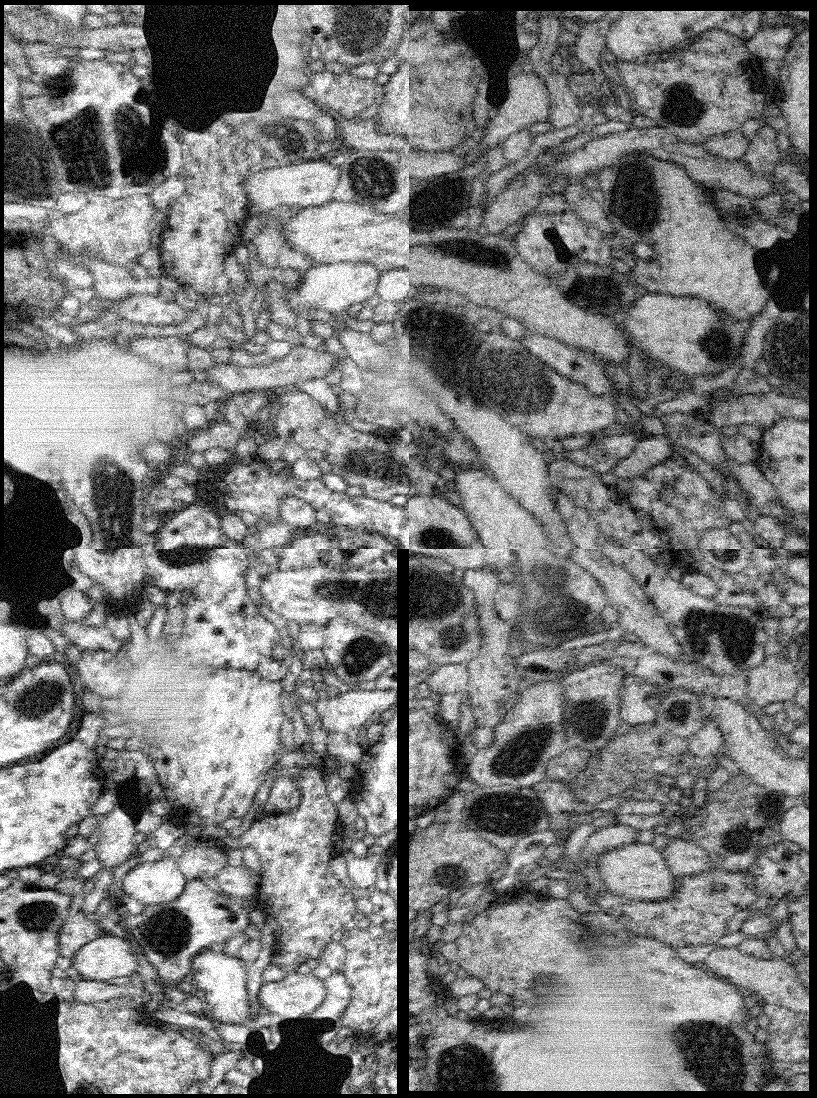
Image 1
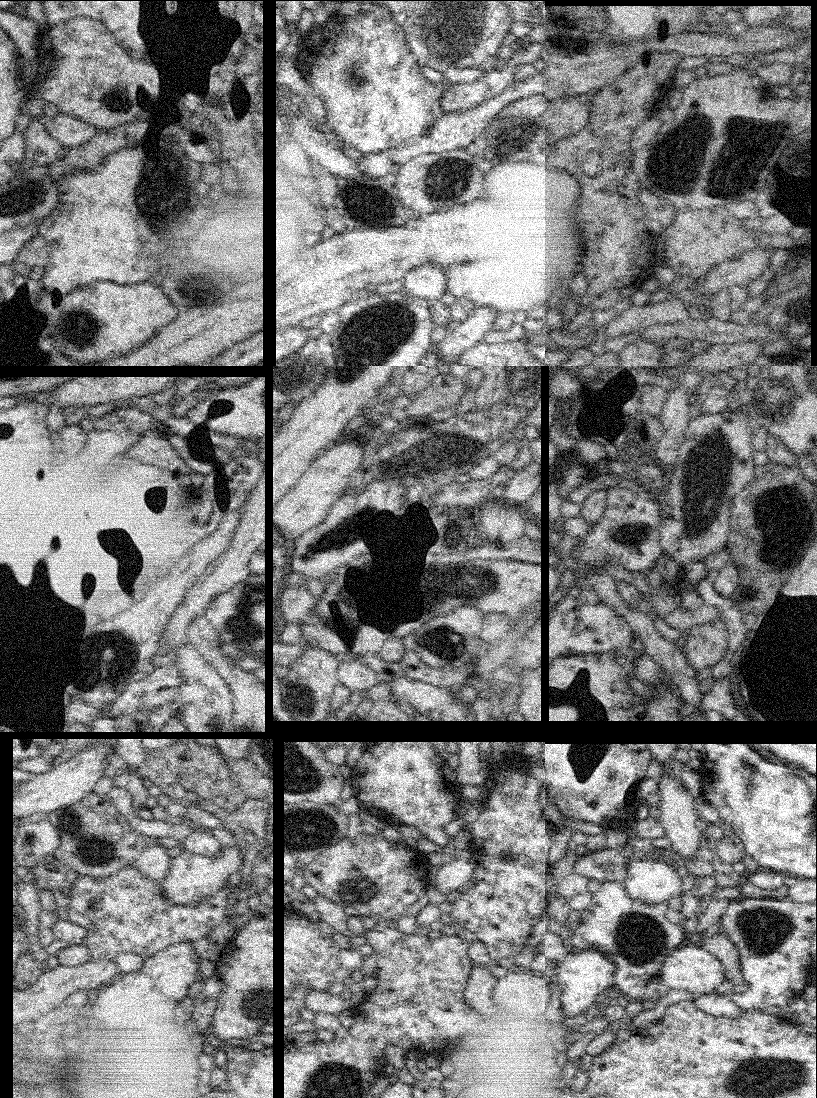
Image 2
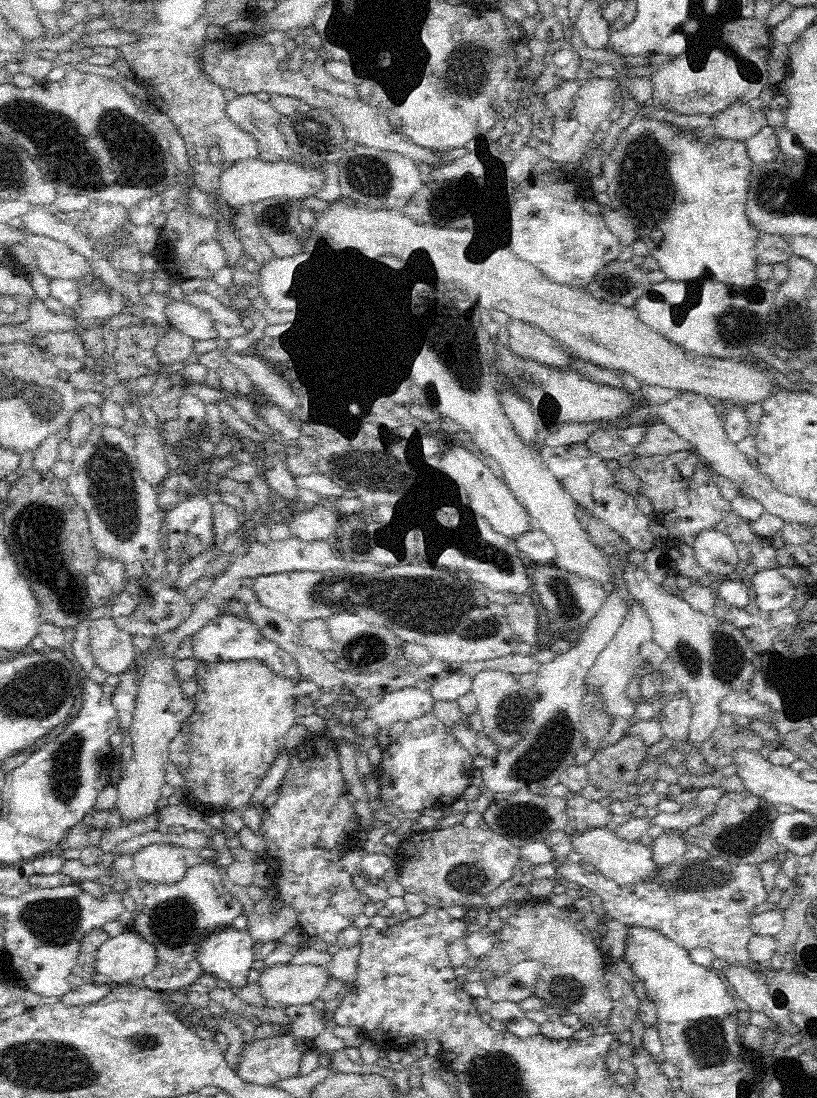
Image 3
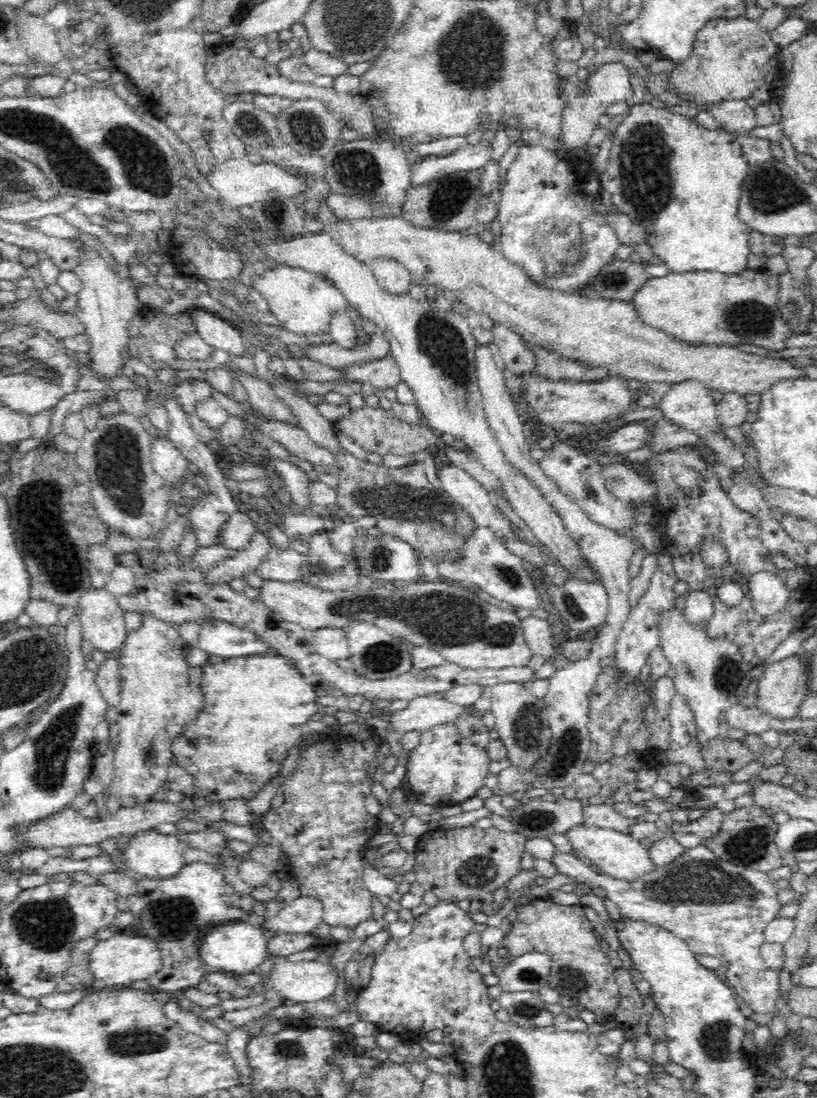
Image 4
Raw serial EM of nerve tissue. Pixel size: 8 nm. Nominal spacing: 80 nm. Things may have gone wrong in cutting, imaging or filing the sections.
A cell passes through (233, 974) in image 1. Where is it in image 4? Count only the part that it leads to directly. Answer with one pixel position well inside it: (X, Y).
(237, 950)

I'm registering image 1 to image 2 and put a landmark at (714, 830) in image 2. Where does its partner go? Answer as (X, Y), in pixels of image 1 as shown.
(88, 825)

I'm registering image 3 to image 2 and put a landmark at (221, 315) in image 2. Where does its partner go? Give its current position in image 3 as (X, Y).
(585, 315)

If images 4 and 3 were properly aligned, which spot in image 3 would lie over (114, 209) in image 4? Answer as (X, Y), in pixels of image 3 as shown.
(105, 204)

